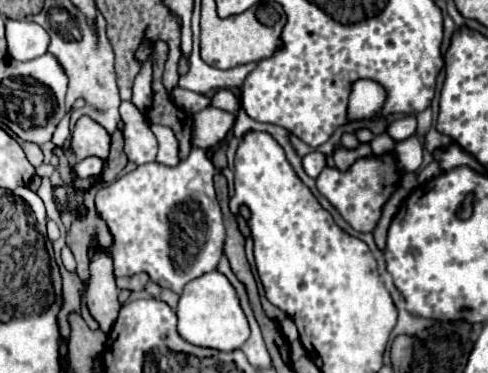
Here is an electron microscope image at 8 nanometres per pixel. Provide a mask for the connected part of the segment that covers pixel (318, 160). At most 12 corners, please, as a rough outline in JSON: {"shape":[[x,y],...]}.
{"shape":[[311,151],[303,157],[303,169],[317,177],[327,165],[325,155]]}

